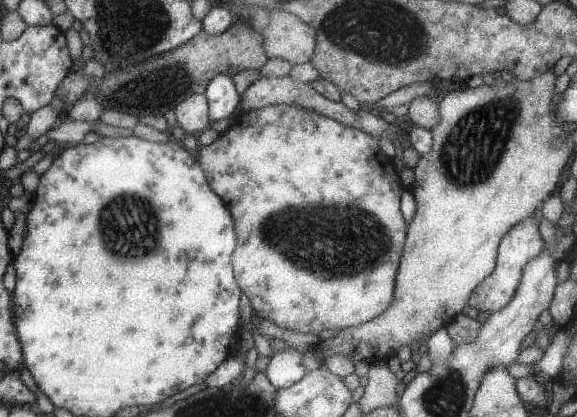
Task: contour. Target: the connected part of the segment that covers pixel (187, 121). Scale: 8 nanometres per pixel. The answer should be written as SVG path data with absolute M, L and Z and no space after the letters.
M204 93L186 95L175 108L178 126L185 130L189 139L195 138L210 126L209 99Z

